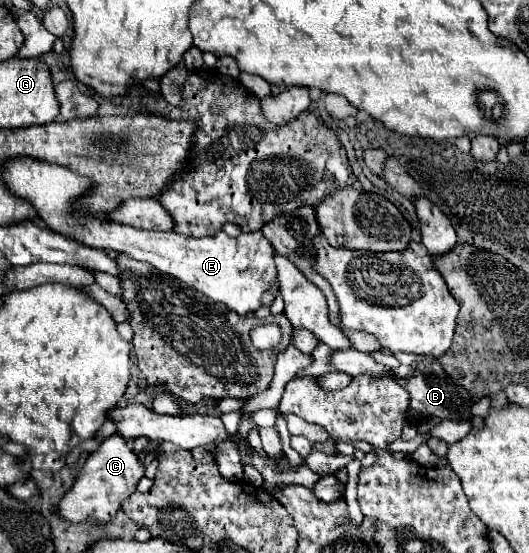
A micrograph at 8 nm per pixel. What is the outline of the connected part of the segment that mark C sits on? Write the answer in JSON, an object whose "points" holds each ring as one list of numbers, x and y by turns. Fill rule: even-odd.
{"points":[[114,433,94,453,90,453,74,487,66,491,66,495,58,503,58,515,74,523,84,521,86,517,108,521,118,513,122,501,136,491,136,485,142,477,144,477,144,465,138,461,136,453,128,447,126,439]]}

